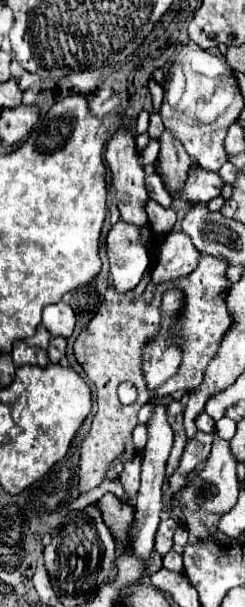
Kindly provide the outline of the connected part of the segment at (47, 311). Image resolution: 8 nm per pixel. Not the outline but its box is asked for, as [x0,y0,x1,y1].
[42,301,76,337]

